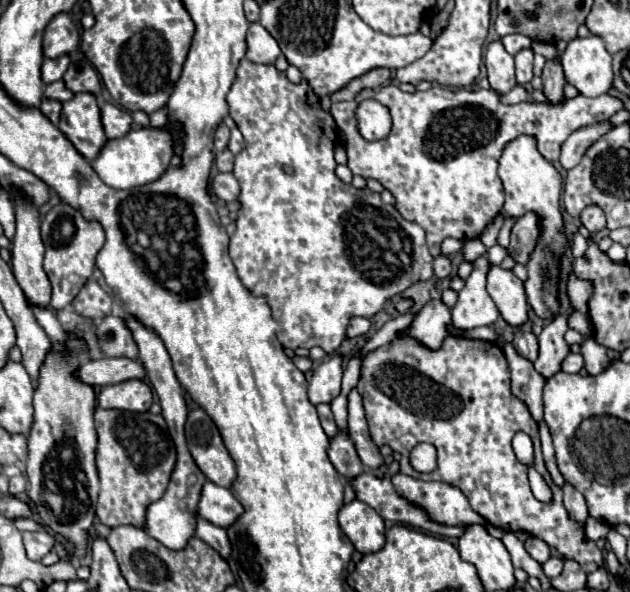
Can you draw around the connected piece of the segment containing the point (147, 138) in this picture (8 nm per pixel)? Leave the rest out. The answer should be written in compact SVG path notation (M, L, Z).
M136 126L126 136L116 138L116 140L108 140L102 146L100 154L90 164L96 170L96 174L102 178L104 184L108 184L110 188L126 190L126 188L142 186L152 180L158 180L164 174L164 170L170 166L172 154L174 154L172 136L168 130Z

